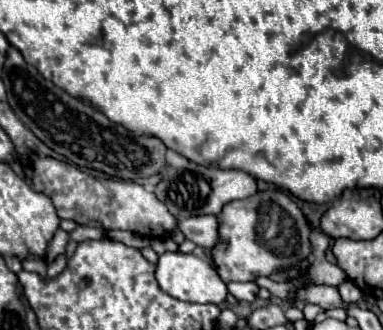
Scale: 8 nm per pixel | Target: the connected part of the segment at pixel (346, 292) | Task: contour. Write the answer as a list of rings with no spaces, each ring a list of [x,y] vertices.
[[[345,281],[345,283],[341,283],[339,285],[339,291],[341,291],[341,297],[343,297],[343,301],[345,303],[353,303],[353,305],[359,305],[359,303],[363,303],[363,299],[365,299],[365,295],[361,293],[361,289],[353,283],[353,281]]]

